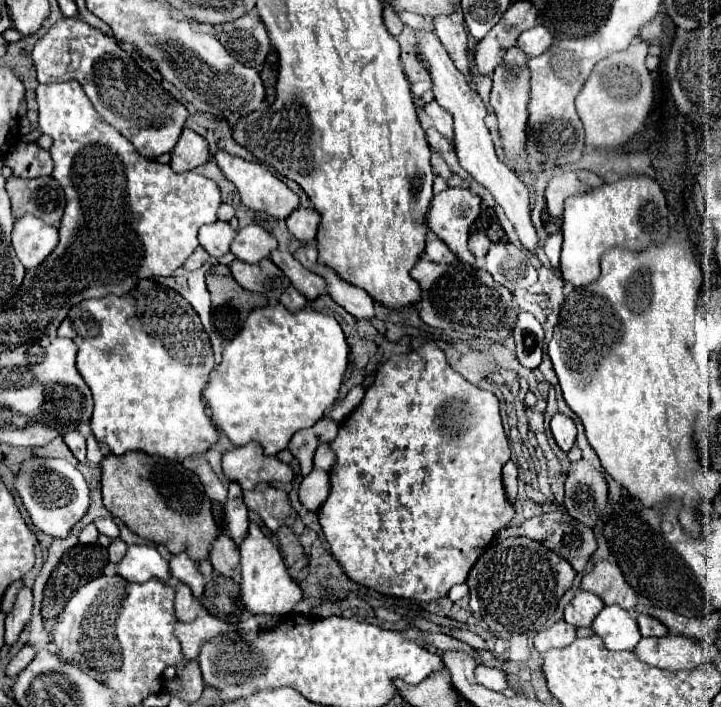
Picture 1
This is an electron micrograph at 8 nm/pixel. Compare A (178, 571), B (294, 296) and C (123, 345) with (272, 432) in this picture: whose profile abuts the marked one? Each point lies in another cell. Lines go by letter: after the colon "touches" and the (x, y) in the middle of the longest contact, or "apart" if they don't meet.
A: apart
B: touches (291, 310)
C: touches (206, 402)

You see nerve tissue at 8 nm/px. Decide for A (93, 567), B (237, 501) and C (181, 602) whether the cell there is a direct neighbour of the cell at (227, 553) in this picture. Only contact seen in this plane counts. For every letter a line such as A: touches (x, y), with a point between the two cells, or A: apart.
A: apart
B: touches (233, 540)
C: apart

